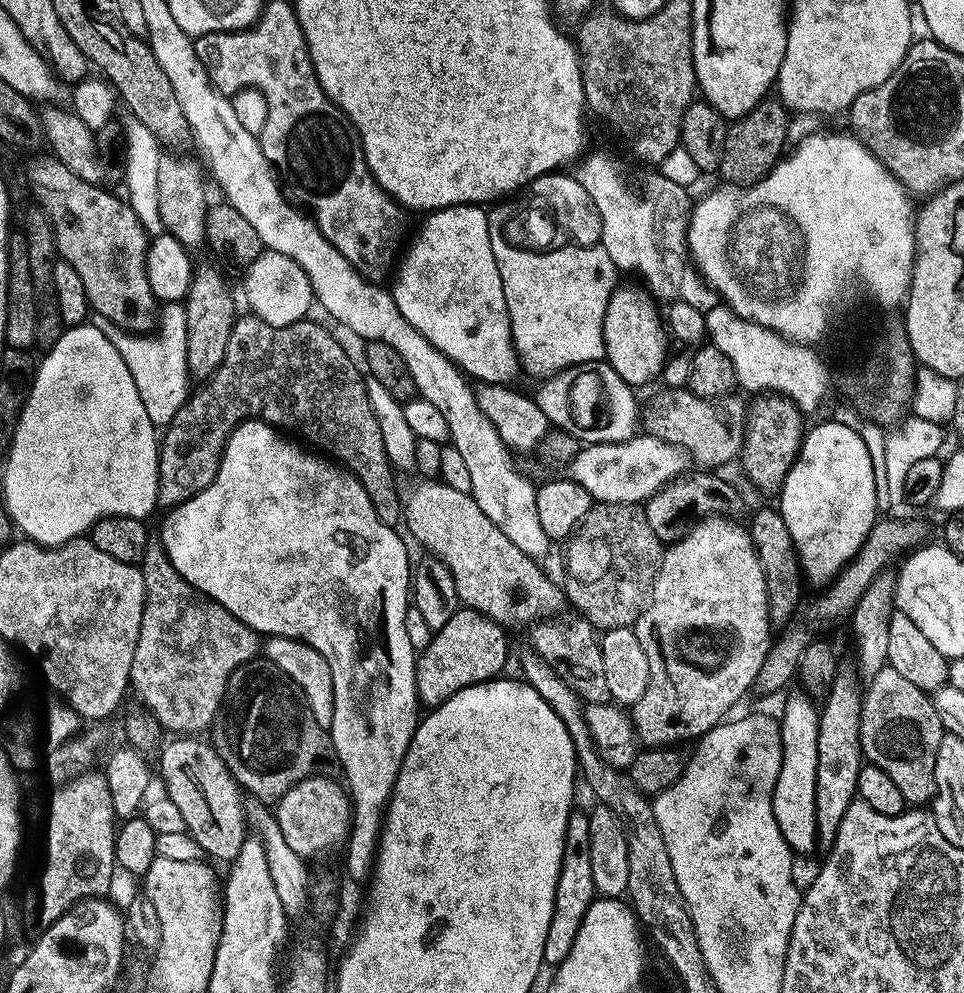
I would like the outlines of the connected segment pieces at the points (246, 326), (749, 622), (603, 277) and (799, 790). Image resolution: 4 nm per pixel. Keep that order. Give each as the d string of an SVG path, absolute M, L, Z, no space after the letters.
M237 315L230 330L230 342L226 342L226 354L222 354L222 362L214 374L210 374L197 387L200 389L189 395L174 414L173 420L163 429L157 505L164 510L177 508L210 486L218 474L220 455L233 430L245 420L263 420L265 424L271 424L273 428L285 433L297 432L302 439L313 444L309 444L313 449L343 465L358 478L358 482L362 482L366 494L370 494L370 502L378 518L387 524L399 525L402 520L402 492L400 496L396 489L397 473L388 460L378 419L367 396L365 377L359 367L356 369L352 365L352 360L348 357L349 349L336 342L326 329L314 321L302 319L292 324L271 324L270 321L263 320L263 315L249 315Z
M668 564L666 568L660 568L648 609L634 625L638 642L642 642L642 650L646 650L652 675L646 694L642 694L642 698L630 708L636 735L644 746L680 746L683 740L699 741L711 728L717 728L729 715L727 712L748 691L753 691L758 670L762 670L762 662L766 662L766 654L774 639L774 621L768 615L764 572L756 570L754 578L716 578L712 580L710 588L714 588L714 594L710 596L686 596L678 592L678 584L682 584L682 576L676 576L676 572L670 574Z
M495 214L488 217L488 229L490 230L490 242L494 250L494 258L498 262L498 274L502 274L502 286L506 294L506 306L508 307L508 317L510 318L510 326L512 327L512 344L516 348L517 357L522 361L522 368L529 372L532 376L540 376L539 378L547 378L560 372L564 368L574 368L582 364L589 364L595 360L604 360L604 319L606 318L606 306L610 302L612 293L618 287L618 269L614 262L608 260L608 256L603 250L574 250L576 252L568 252L567 247L558 248L555 251L529 251L526 248L519 248L507 241L504 237L501 217Z
M797 690L787 693L788 701L784 704L784 717L778 720L780 725L780 743L784 750L784 761L780 764L780 774L776 779L776 789L772 795L772 809L782 834L788 842L793 853L817 851L816 839L816 775L818 774L818 732L820 730L820 714L817 701L813 700L807 692Z

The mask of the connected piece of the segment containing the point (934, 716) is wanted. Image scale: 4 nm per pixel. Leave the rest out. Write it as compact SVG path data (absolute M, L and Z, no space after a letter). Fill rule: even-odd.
M890 666L871 673L869 680L872 681L868 684L868 693L863 693L860 712L860 746L864 751L865 761L886 770L894 778L894 782L898 782L898 788L902 790L909 805L927 805L936 794L934 766L938 758L938 746L942 746L942 738L946 735L939 712L933 704L933 697L924 689L914 686L914 682L902 678L902 674L898 674L898 670Z

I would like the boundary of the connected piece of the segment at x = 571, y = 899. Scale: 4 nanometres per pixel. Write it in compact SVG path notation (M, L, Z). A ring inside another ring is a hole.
M576 810L569 816L562 847L564 857L560 863L560 877L554 894L554 910L550 918L550 930L546 930L544 947L544 964L548 966L559 966L566 958L566 954L570 954L570 946L574 946L578 926L582 926L586 910L598 896L594 886L594 873L590 870L590 822L587 811Z

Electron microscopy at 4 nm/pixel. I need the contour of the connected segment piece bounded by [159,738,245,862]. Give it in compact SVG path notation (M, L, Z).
M177 738L169 747L159 753L160 756L160 776L164 779L164 788L167 799L174 802L174 806L178 806L178 810L182 810L182 818L184 819L185 829L200 844L201 849L205 853L208 852L212 856L217 856L220 860L231 862L235 860L238 850L245 840L240 836L236 836L238 840L230 842L230 834L234 834L232 824L226 829L221 830L217 822L211 818L210 806L207 805L208 798L204 796L204 790L196 788L188 768L224 768L222 758L217 756L215 747L211 743L203 744L200 738Z

